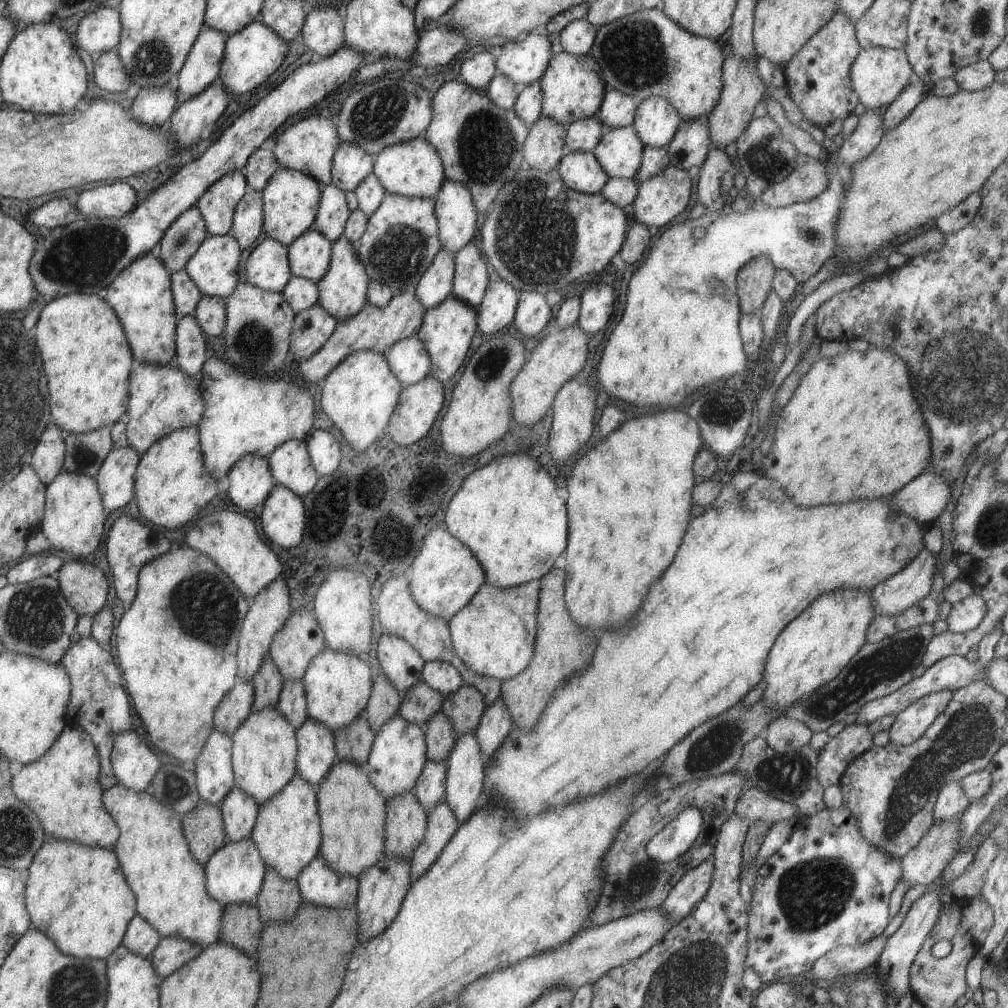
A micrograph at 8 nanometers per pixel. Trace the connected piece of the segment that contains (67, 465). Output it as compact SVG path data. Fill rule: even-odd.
M111 426L80 434L64 432L64 437L64 470L96 478L104 459L113 449Z

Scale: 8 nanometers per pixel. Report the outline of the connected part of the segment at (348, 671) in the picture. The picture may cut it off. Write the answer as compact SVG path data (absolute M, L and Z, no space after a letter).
M326 647L309 662L302 678L310 718L319 720L333 732L364 713L373 687L372 668L358 655Z

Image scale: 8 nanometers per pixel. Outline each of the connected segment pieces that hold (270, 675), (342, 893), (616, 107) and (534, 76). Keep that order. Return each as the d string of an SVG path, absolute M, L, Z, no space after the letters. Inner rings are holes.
M270 656L264 659L251 681L255 688L253 711L276 707L285 678Z
M318 853L297 876L303 902L333 909L349 907L357 902L359 877L338 874Z
M607 87L597 116L606 128L630 126L635 121L637 105L633 96Z
M544 30L530 32L524 41L510 41L502 46L502 53L496 59L498 71L508 75L521 87L540 81L548 70L550 59L553 57L552 44L549 43Z

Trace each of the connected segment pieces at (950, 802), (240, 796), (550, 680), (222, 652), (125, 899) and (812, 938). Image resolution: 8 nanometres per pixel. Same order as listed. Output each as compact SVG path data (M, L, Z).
M950 781L940 789L933 808L933 815L936 822L943 821L962 814L968 806L970 806L970 798L959 781Z
M234 786L218 805L223 812L228 842L251 836L259 811L259 804L252 795L245 793L239 786Z
M552 567L539 581L539 607L535 651L530 664L516 676L501 682L501 695L510 711L514 726L533 730L539 721L554 689L576 670L582 670L592 660L596 650L596 636L588 627L581 627L572 618L565 603L562 568Z
M174 544L168 552L140 569L136 598L127 606L116 628L118 664L134 710L146 725L150 742L165 754L185 762L186 766L193 766L215 728L217 706L238 680L239 636L252 602L207 554L187 544Z
M53 837L34 855L28 870L25 901L33 926L44 931L64 954L107 959L123 944L129 922L137 915L136 897L124 880L120 862L112 848L86 846Z
M826 807L812 817L801 816L796 820L796 825L792 834L790 834L790 838L772 856L767 858L757 872L751 905L749 906L750 912L748 913L748 954L745 966L752 968L764 984L789 982L791 978L802 978L803 972L808 972L812 968L814 961L830 949L837 946L858 946L871 941L878 935L882 935L890 922L889 900L894 887L901 879L902 871L901 858L893 857L880 847L869 843L861 833L858 819L856 820L856 817L851 812L848 812L846 808L836 810Z

